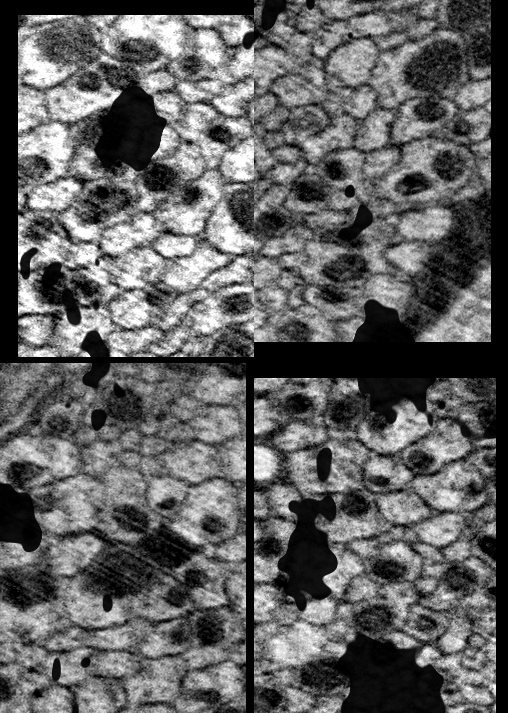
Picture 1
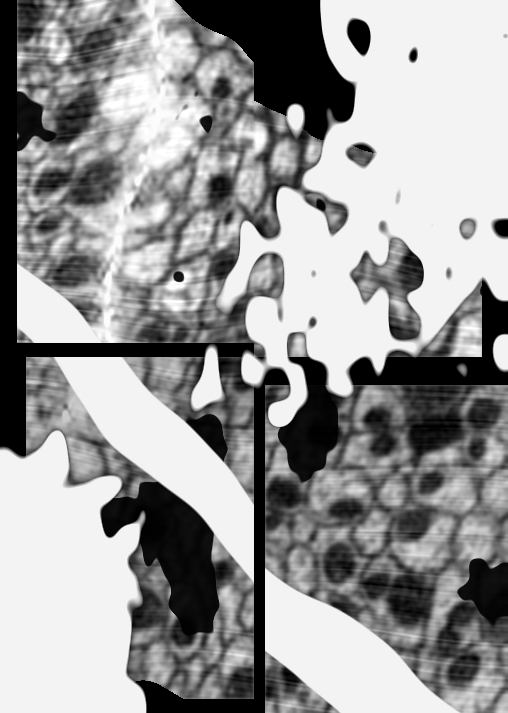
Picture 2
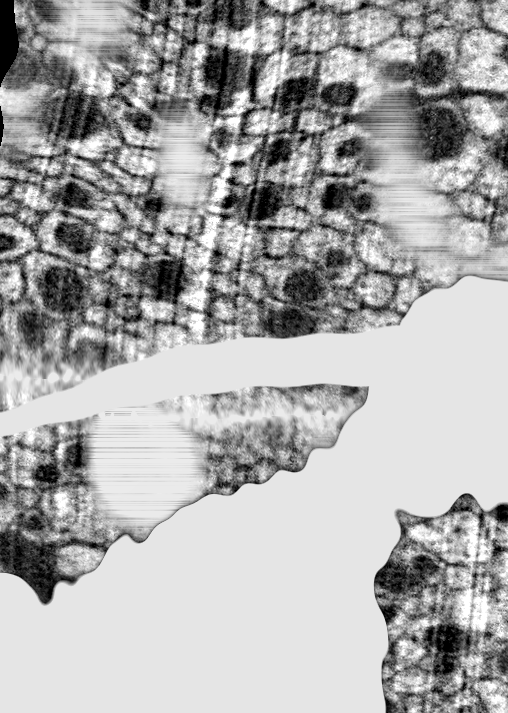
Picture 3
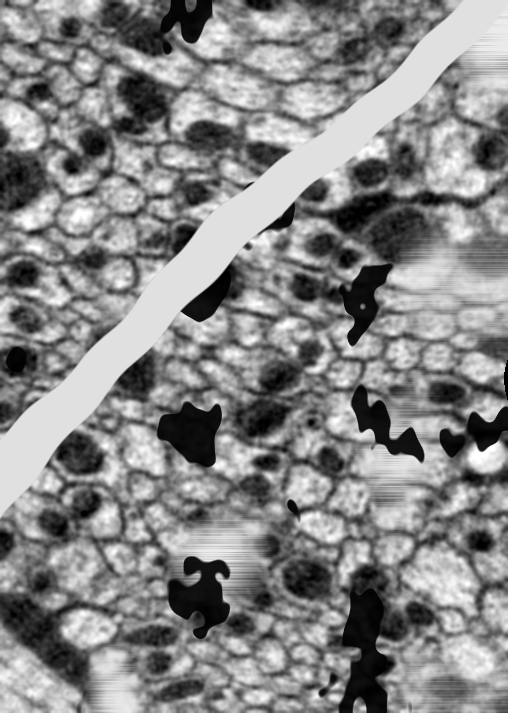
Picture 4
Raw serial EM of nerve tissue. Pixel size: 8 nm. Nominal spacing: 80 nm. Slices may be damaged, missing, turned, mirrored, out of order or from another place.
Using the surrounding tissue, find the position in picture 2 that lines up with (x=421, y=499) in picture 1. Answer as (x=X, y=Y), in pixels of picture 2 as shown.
(x=194, y=255)

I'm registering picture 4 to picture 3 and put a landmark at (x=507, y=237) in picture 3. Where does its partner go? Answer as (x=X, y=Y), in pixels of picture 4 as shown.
(x=471, y=326)

